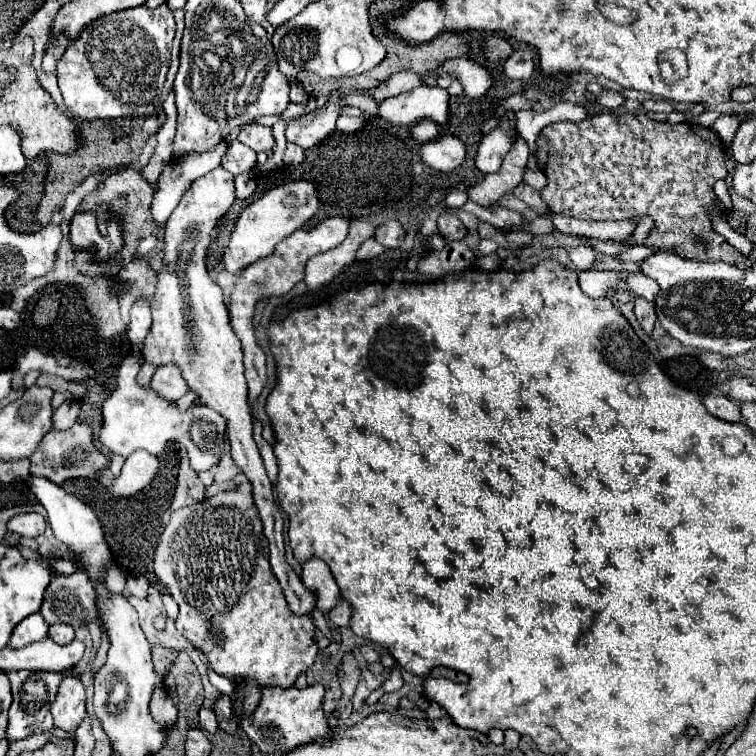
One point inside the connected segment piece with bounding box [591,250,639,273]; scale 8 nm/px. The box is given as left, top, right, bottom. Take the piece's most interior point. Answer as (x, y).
(604, 262)

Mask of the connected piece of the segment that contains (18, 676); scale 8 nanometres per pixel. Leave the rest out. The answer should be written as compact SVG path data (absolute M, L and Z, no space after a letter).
M67 668L61 672L31 672L31 670L13 670L7 672L7 678L11 682L11 690L13 690L13 704L9 710L9 728L7 728L7 738L9 742L27 738L29 734L33 734L33 728L37 728L43 718L45 712L49 710L51 702L57 696L57 688L61 684L61 680L67 676L77 676L77 668Z

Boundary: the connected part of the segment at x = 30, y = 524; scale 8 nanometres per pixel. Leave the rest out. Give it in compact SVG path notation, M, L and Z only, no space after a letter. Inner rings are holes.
M19 514L9 520L9 532L15 532L25 538L37 538L45 532L45 518L41 514Z

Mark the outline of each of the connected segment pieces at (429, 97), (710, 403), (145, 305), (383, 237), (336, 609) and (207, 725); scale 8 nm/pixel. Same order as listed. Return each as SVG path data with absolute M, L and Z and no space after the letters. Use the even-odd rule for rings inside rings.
M417 86L411 92L389 98L379 105L379 116L393 124L413 126L419 120L433 120L439 126L447 124L449 94L437 86Z
M705 394L703 404L707 406L709 414L713 414L713 416L725 420L725 422L739 422L741 420L739 402L729 400L723 394Z
M145 300L135 302L133 308L131 308L131 322L129 322L129 328L127 328L127 336L129 336L131 344L135 344L135 346L143 344L145 336L149 334L149 328L151 328L149 302L145 302Z
M385 220L375 232L375 240L385 248L399 248L403 238L405 238L405 230L397 220Z
M339 600L337 602L337 606L333 606L331 610L329 610L329 620L331 620L331 624L333 626L337 626L337 628L343 628L343 626L349 626L349 622L351 622L351 606L349 606L349 602L347 600Z
M201 708L199 710L199 720L201 720L201 728L215 734L217 732L217 718L215 712L211 708Z

